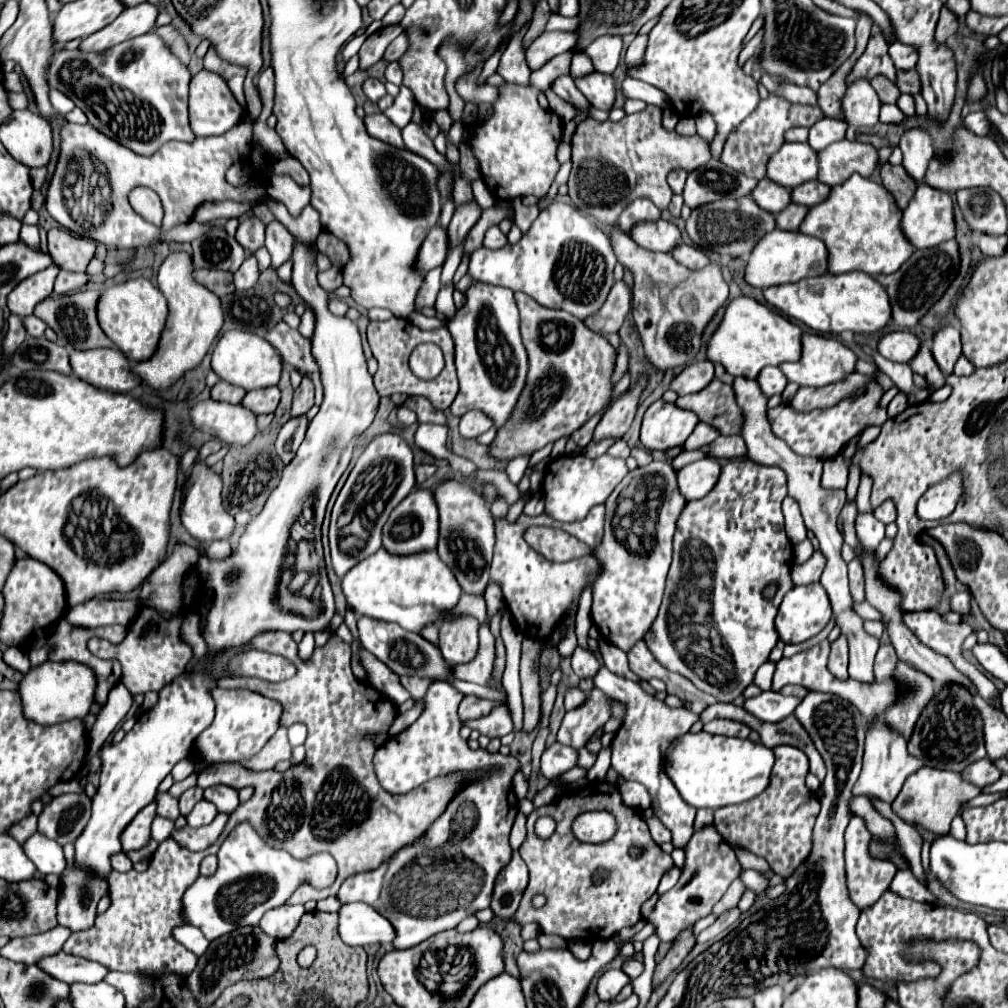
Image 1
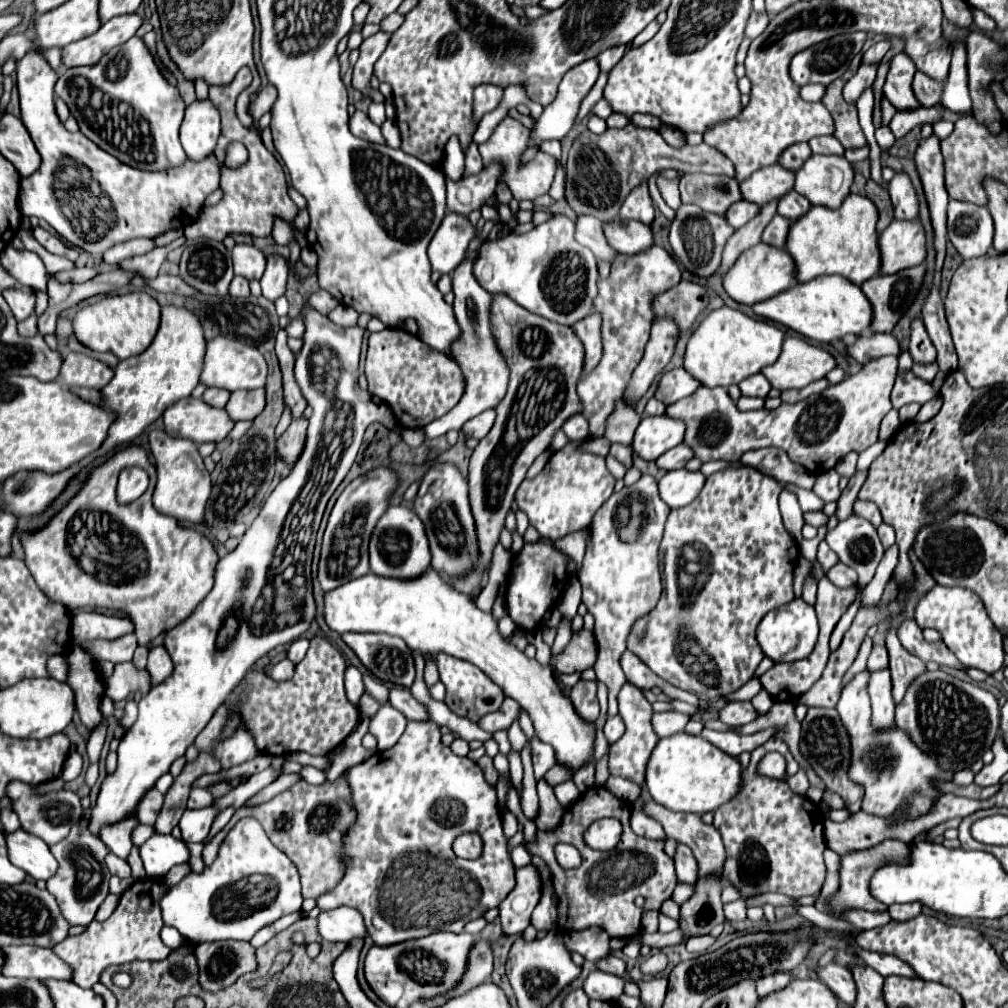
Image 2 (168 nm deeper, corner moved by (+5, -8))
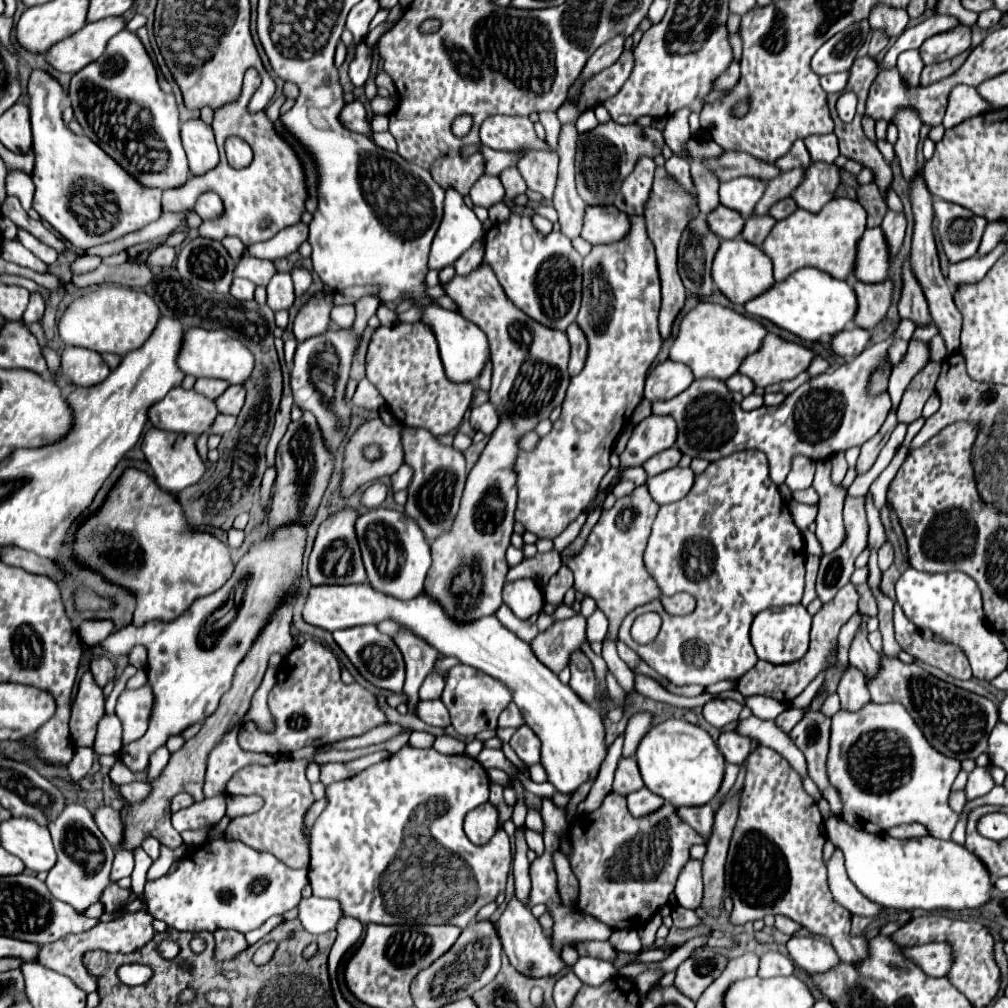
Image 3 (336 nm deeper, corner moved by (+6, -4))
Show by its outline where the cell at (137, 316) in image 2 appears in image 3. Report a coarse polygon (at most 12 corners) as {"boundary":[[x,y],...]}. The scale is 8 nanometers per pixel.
{"boundary":[[101,286],[59,320],[67,346],[125,356],[159,308],[139,290]]}

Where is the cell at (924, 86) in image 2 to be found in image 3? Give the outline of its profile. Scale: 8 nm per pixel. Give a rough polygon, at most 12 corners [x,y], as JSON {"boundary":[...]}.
{"boundary":[[971,48],[963,54],[927,64],[921,72],[921,84],[933,84],[959,70]]}

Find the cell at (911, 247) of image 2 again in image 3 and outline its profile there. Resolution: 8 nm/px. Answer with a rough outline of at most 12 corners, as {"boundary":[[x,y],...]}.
{"boundary":[[879,228],[857,242],[853,276],[865,284],[887,278],[889,252]]}

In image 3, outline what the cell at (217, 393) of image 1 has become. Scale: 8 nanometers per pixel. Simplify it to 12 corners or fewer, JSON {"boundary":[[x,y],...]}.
{"boundary":[[199,378],[195,392],[215,400],[227,390],[225,380]]}

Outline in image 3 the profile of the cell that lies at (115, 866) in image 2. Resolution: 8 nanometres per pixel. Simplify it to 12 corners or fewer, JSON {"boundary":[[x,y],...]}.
{"boundary":[[115,850],[111,882],[131,876],[135,860],[131,852]]}

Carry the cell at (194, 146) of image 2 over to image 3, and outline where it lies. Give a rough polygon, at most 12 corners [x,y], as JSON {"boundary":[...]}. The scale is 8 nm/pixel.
{"boundary":[[203,120],[181,124],[193,176],[219,164],[213,130]]}

